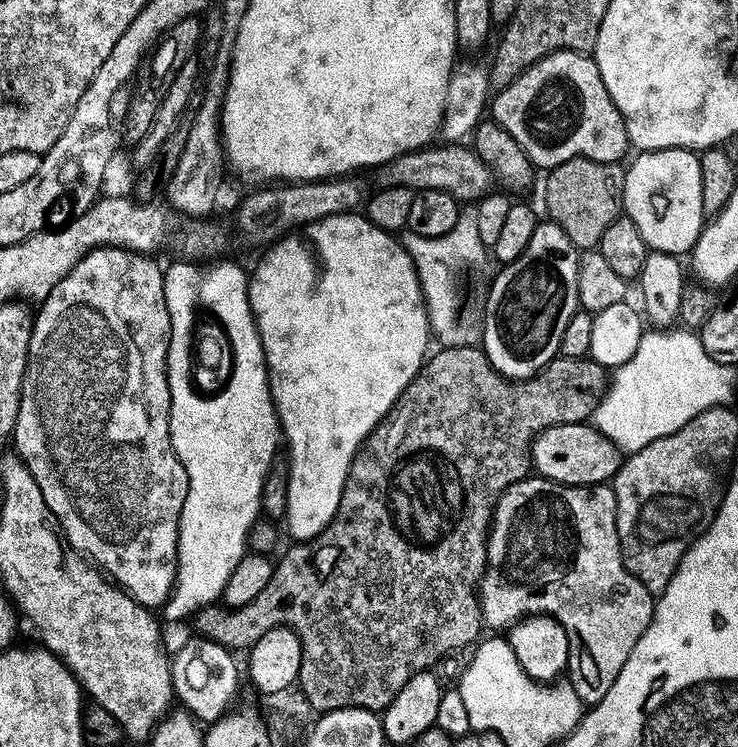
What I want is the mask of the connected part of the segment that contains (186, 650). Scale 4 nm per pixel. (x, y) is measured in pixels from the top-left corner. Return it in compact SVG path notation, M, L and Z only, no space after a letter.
M195 638L180 648L180 653L171 657L172 690L179 707L197 721L211 726L228 715L236 700L236 691L240 688L242 672L236 669L236 660L229 649L218 642Z

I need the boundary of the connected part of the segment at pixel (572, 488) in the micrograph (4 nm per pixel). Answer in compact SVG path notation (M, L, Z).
M529 474L523 480L514 480L505 487L498 500L498 512L504 516L516 516L512 520L512 533L508 536L508 549L504 552L504 569L500 572L500 577L482 592L482 624L485 629L502 628L508 630L526 616L552 616L568 632L569 637L574 641L568 654L567 675L574 681L578 698L588 706L594 706L614 686L618 674L622 674L622 666L630 658L634 646L642 638L642 634L650 626L654 615L654 596L648 591L648 587L633 574L624 564L624 555L620 549L620 535L616 525L616 495L614 490L607 483L590 484L581 486L579 484L559 484L553 480L545 480L544 477Z

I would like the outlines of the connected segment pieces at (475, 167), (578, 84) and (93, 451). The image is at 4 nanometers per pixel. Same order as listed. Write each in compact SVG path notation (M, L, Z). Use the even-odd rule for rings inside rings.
M450 142L441 145L401 153L398 162L391 165L392 172L396 175L393 177L398 178L400 184L407 188L415 188L418 192L426 189L442 189L462 204L467 204L470 200L479 201L481 197L487 195L494 184L494 174L487 161L473 147L464 146L465 143Z
M555 52L530 66L512 80L510 86L495 93L490 104L490 116L507 130L518 146L522 146L524 153L540 170L554 169L562 162L570 162L579 156L594 162L620 164L623 156L630 151L624 116L608 92L595 59L583 52Z
M97 246L81 255L69 268L68 273L50 290L42 302L44 308L35 313L35 328L29 342L28 363L31 365L21 386L14 441L20 458L32 471L38 482L49 513L60 519L59 527L67 543L83 554L101 572L107 574L124 591L130 593L139 604L153 610L159 609L172 595L176 587L176 555L180 538L180 515L188 494L188 470L176 447L172 444L172 399L168 381L168 347L172 337L172 319L164 293L164 272L151 255Z

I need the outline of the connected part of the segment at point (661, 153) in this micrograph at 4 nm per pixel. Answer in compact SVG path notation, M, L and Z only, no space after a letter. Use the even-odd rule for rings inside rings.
M663 148L637 157L624 173L624 212L642 222L644 239L654 244L656 240L657 249L690 250L706 223L699 155L687 148Z

